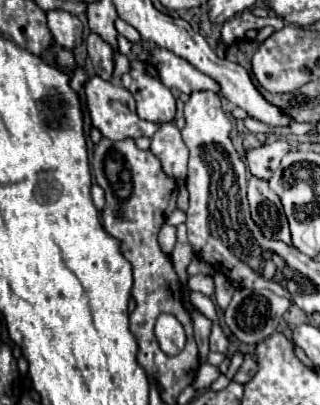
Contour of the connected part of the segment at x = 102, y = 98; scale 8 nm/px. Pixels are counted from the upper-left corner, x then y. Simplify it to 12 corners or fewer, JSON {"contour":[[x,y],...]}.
{"contour":[[98,75],[86,81],[92,125],[120,141],[152,137],[130,91]]}

